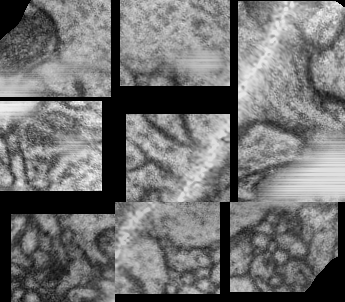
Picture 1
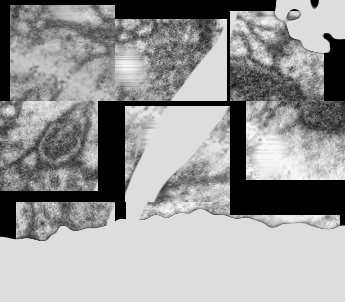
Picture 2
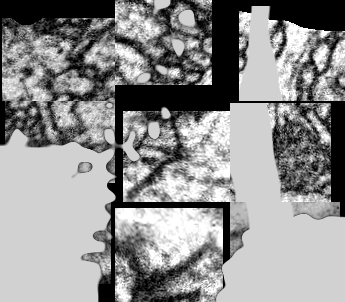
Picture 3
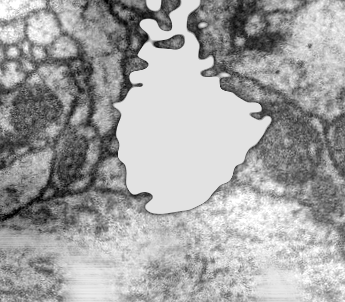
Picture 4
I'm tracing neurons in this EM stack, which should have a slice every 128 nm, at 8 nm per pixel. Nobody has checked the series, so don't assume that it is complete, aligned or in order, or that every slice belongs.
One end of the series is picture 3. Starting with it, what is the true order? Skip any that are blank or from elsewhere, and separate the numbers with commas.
3, 1, 2, 4

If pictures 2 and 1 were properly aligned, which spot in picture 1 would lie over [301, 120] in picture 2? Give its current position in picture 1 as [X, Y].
[80, 73]

